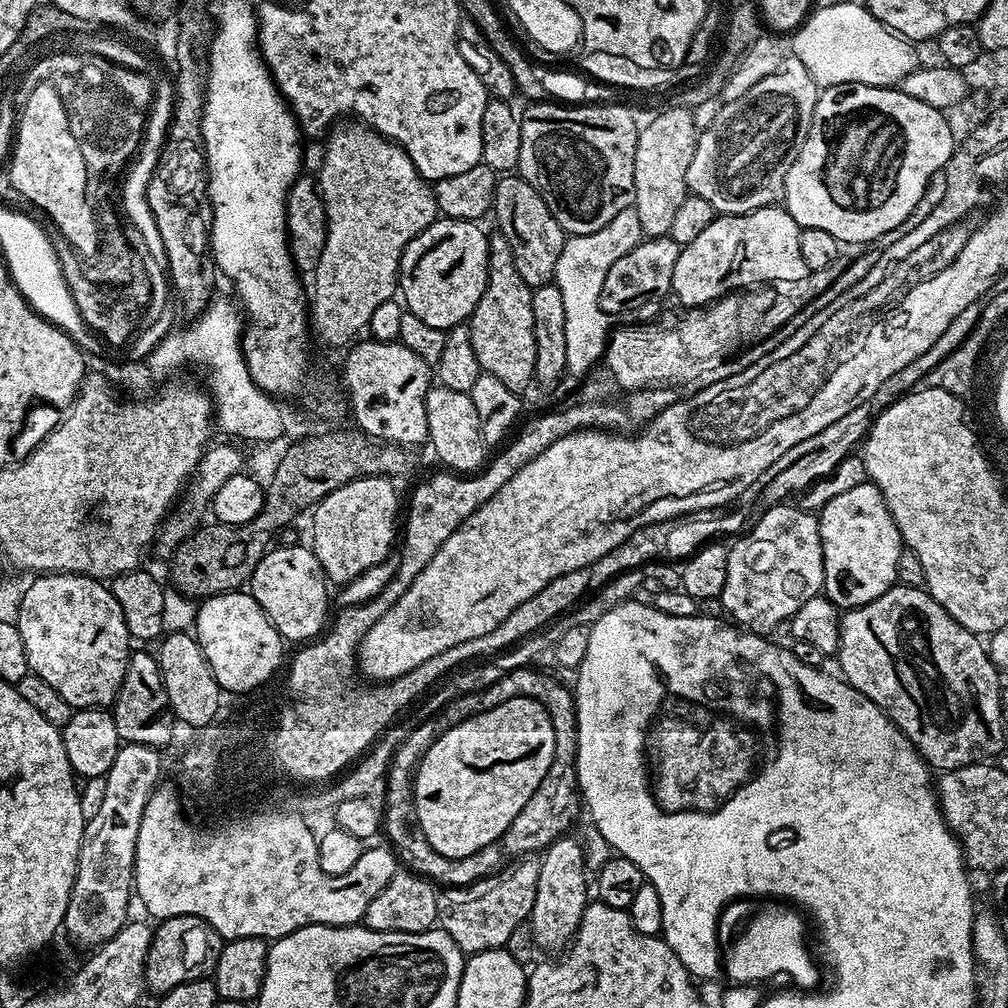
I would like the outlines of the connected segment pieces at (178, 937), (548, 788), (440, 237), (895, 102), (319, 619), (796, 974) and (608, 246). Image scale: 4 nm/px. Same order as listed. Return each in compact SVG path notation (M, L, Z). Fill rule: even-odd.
M172 916L155 925L144 959L144 983L149 993L163 994L187 980L203 980L216 971L222 947L221 937L205 920L196 916Z
M572 744L572 752L560 752L560 748L554 746L554 758L547 767L545 777L501 836L500 844L505 855L528 856L541 853L553 841L570 830L568 829L570 824L578 810L580 811L576 756L577 744Z
M438 218L406 246L398 292L405 309L418 314L426 326L453 328L465 323L478 306L488 281L488 236L480 227L471 220Z
M835 84L823 89L816 98L814 118L806 142L802 142L802 150L798 154L794 166L790 166L790 174L786 174L786 186L782 197L783 207L801 228L826 230L829 234L834 234L834 238L840 241L841 245L862 243L868 246L876 242L879 236L886 235L887 232L895 233L897 230L903 229L909 223L910 212L914 210L914 206L917 205L918 200L922 198L923 192L927 189L930 176L935 171L947 169L948 159L951 158L958 143L957 137L952 137L952 128L944 116L947 115L941 109L926 106L926 102L918 102L918 98L910 98L910 94L902 94L899 87L896 86L879 88L869 84Z
M300 542L288 547L273 547L257 562L250 581L252 597L258 602L258 606L262 606L266 618L270 618L278 634L288 642L308 642L325 631L328 588L330 589L330 584L318 558L312 553L311 547Z
M774 900L770 901L768 912L760 910L755 913L729 947L730 954L726 960L728 980L733 985L759 985L764 980L786 974L795 978L797 989L804 992L815 989L820 972L806 946L806 924L803 919L805 917L798 910L790 914L790 906Z
M635 207L622 210L602 230L594 230L594 234L568 236L562 246L562 254L558 258L554 283L562 292L563 309L566 312L566 368L567 375L583 377L591 373L601 363L610 337L608 328L609 313L600 306L602 286L606 282L606 274L622 254L630 254L634 246L645 239L642 222L638 222Z

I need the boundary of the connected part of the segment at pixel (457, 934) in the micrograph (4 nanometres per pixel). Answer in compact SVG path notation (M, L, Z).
M524 858L519 862L521 864L508 864L495 875L476 880L464 888L445 887L439 893L436 915L439 927L450 934L461 952L471 954L503 948L514 926L525 923L531 917L534 894L538 890L540 860Z

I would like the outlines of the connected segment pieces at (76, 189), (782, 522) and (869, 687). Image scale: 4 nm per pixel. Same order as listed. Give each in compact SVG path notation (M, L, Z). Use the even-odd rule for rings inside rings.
M44 83L31 89L23 97L24 109L18 112L18 123L15 125L14 143L11 146L10 163L6 176L14 187L34 206L38 206L50 218L54 218L54 226L62 230L62 234L70 242L77 257L92 256L101 251L102 241L98 222L90 210L90 202L86 202L86 164L82 162L82 150L78 150L78 142L74 142L74 134L70 134L70 122L66 118L66 110L60 101L58 90L53 84Z
M780 502L770 510L759 513L760 521L752 529L748 528L739 537L741 540L728 549L726 586L719 595L722 606L729 617L732 615L737 620L733 620L737 625L757 634L771 633L778 626L778 622L791 621L802 602L810 602L810 598L821 595L824 587L820 521L813 513L806 512L799 506L791 508L790 505L788 502Z
M893 586L890 590L886 590L886 594L874 598L874 602L847 609L840 618L839 656L839 675L851 688L858 690L866 698L870 698L870 702L878 705L896 723L896 728L902 730L902 734L915 746L929 769L937 770L936 768L940 768L941 773L950 772L956 768L966 767L968 764L991 761L1005 751L1006 741L1002 738L1002 706L1000 705L1001 673L992 665L988 649L982 643L981 637L977 633L967 632L924 588Z

